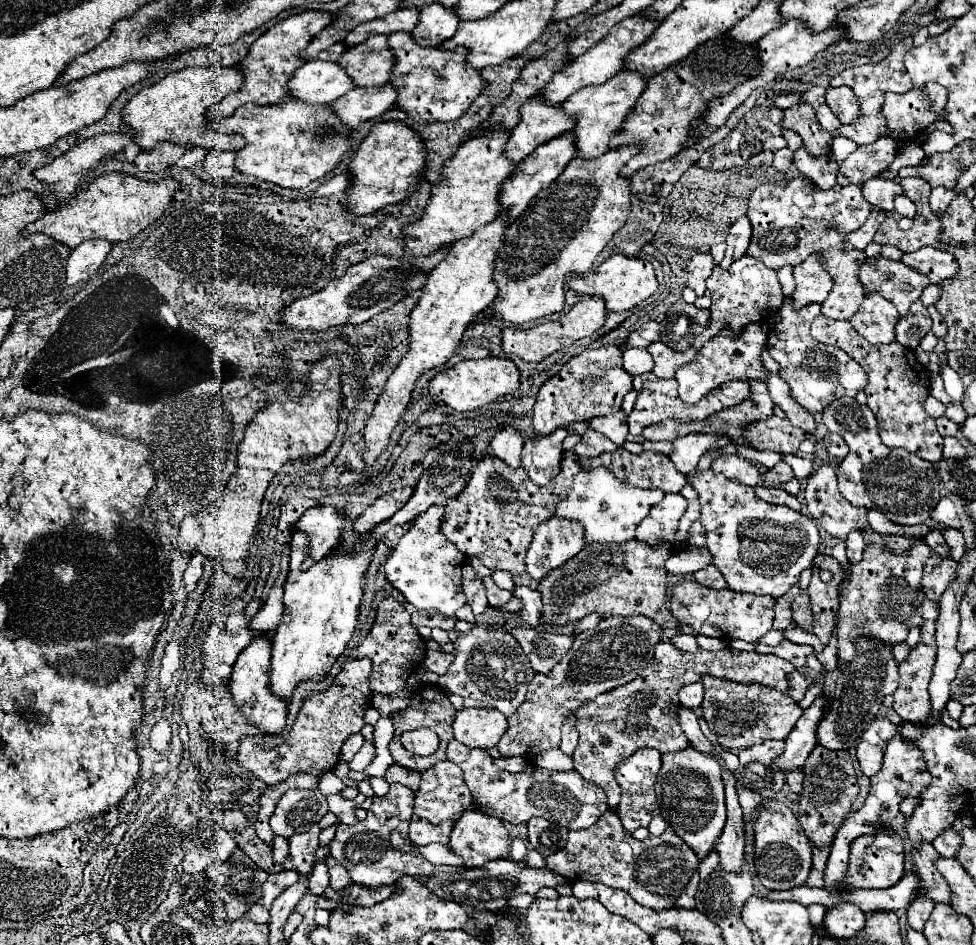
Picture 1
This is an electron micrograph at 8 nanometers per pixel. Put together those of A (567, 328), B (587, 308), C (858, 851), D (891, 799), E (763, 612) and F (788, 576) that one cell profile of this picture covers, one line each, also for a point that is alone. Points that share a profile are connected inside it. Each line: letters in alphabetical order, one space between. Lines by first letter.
A B
C
D
E
F

